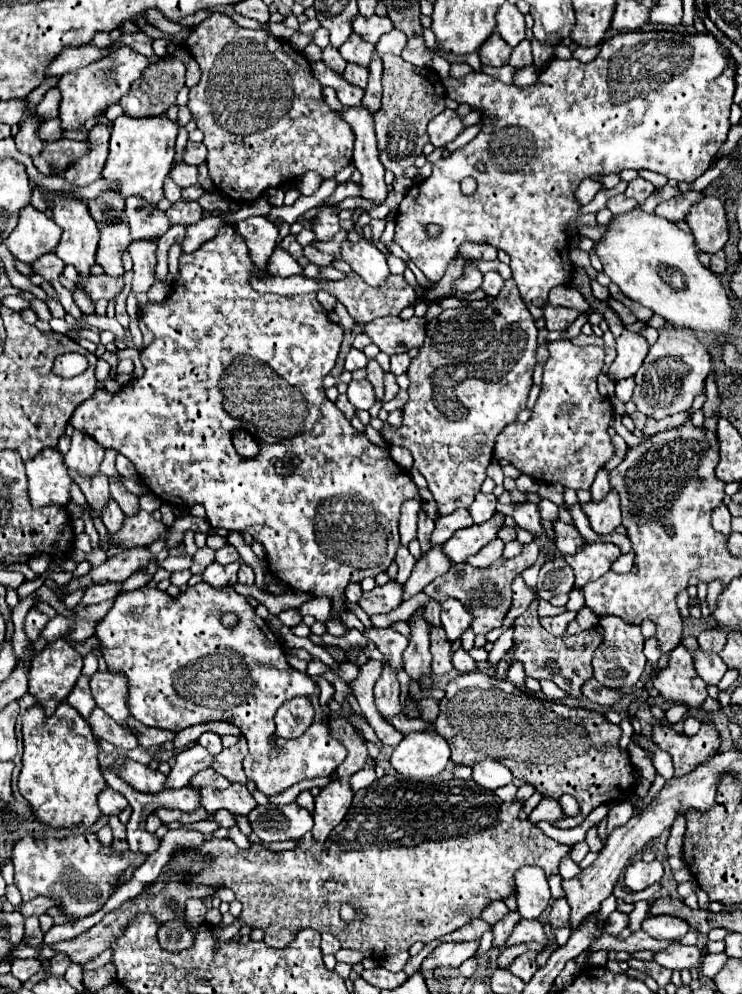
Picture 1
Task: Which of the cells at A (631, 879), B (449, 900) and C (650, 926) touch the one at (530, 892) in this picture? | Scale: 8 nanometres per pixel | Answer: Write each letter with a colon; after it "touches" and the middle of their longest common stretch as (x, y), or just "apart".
A: apart
B: touches (524, 866)
C: apart

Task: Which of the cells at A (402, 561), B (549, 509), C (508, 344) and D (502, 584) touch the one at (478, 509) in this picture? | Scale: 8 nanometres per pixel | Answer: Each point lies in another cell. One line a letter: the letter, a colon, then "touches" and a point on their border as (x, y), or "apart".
A: apart
B: apart
C: touches (473, 500)
D: apart

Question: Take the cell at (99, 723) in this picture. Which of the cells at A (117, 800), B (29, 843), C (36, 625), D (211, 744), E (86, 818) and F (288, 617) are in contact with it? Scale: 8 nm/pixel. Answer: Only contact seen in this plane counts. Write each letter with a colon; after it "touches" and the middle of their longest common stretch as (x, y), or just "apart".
A: apart
B: apart
C: apart
D: apart
E: touches (91, 728)
F: apart

